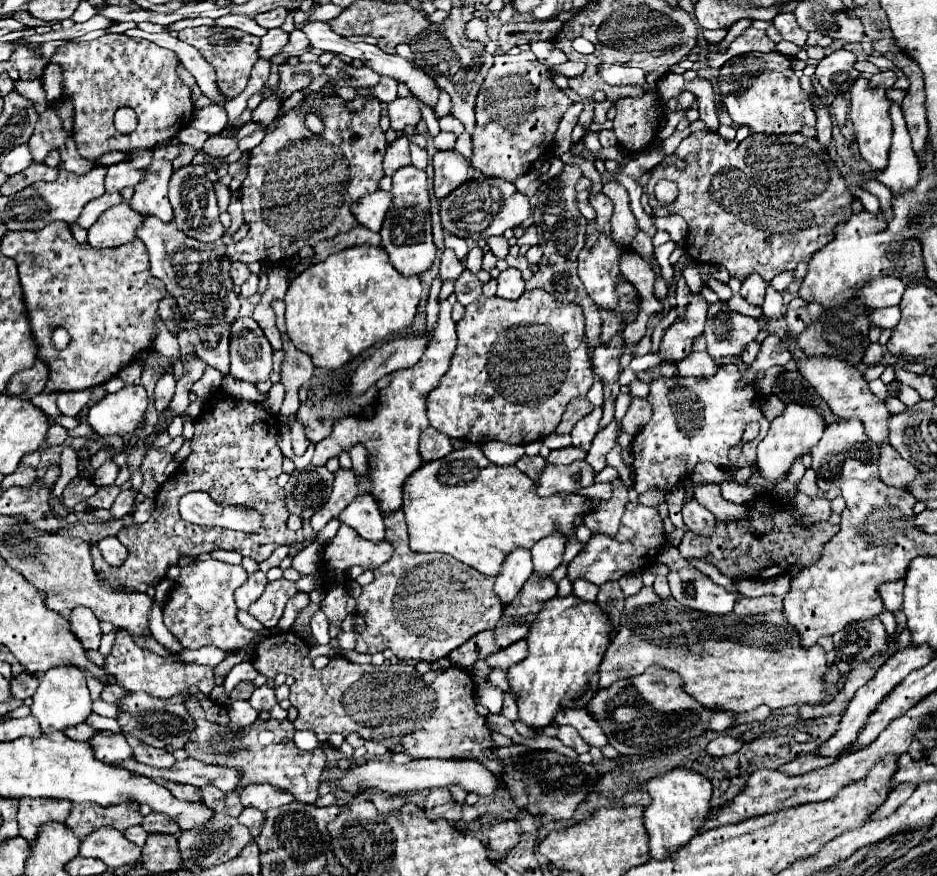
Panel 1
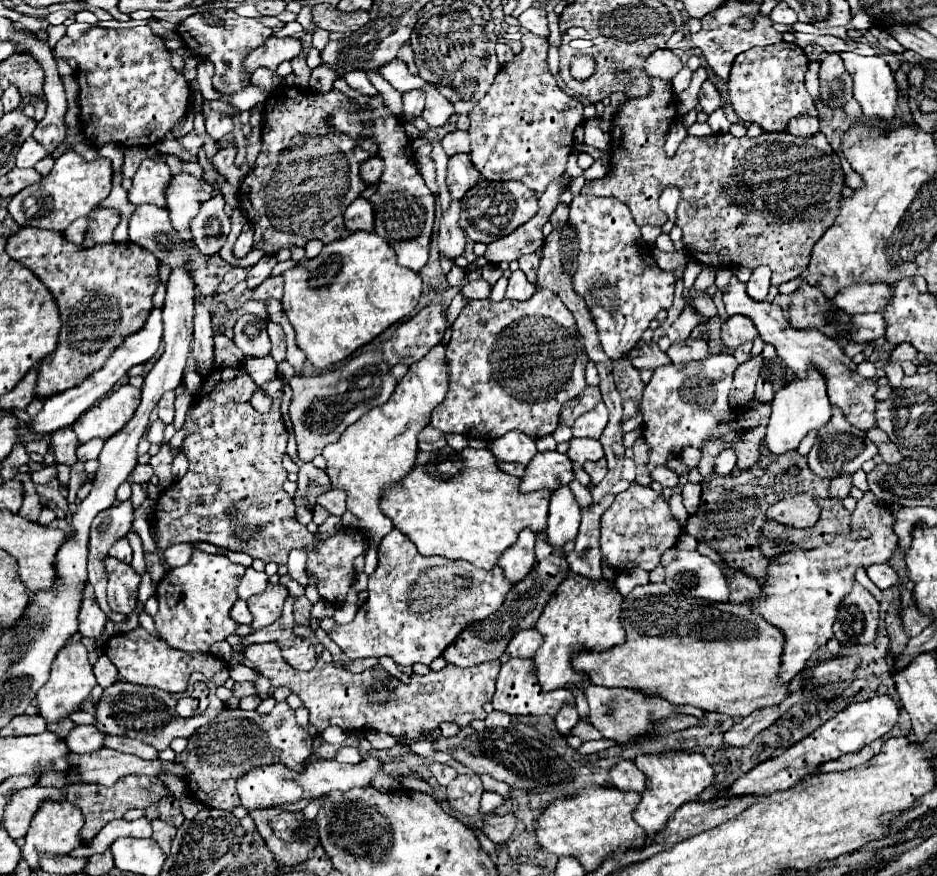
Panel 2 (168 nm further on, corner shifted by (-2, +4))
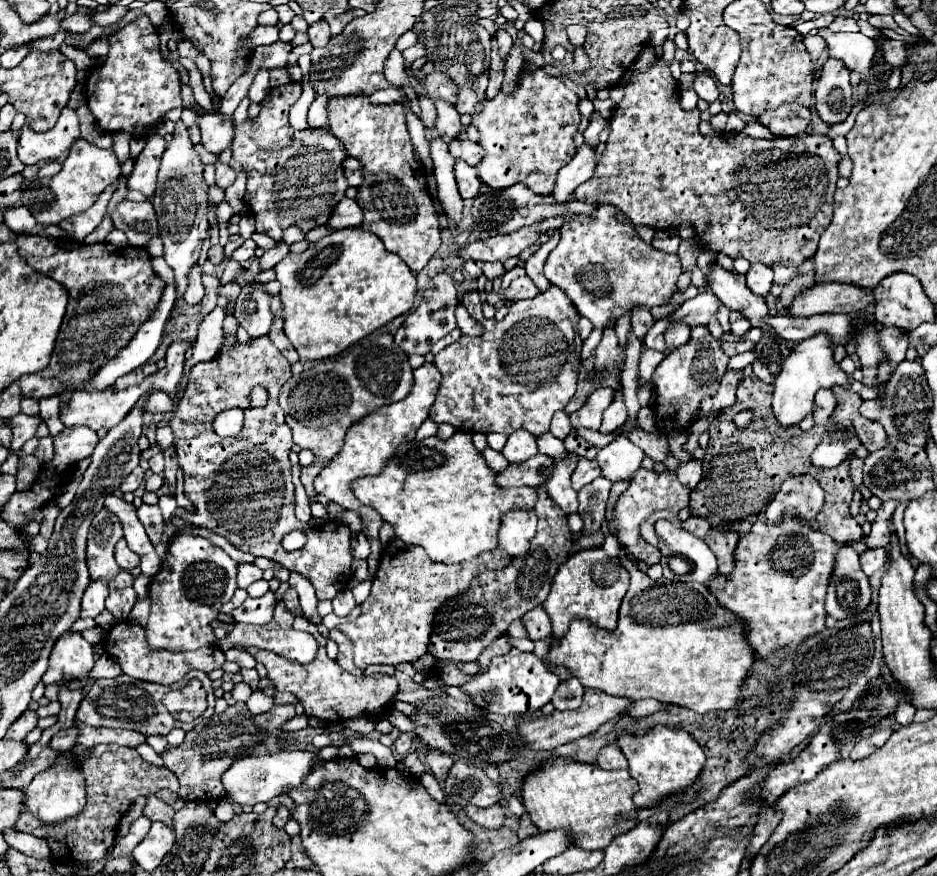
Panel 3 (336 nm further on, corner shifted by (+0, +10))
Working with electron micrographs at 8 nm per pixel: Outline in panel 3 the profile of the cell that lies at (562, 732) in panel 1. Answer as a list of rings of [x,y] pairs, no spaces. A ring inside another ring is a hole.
[[[568,677],[560,683],[560,687],[556,689],[554,697],[552,697],[552,705],[558,711],[566,711],[566,709],[576,709],[580,707],[584,697],[584,687],[580,685],[580,681],[576,677]]]

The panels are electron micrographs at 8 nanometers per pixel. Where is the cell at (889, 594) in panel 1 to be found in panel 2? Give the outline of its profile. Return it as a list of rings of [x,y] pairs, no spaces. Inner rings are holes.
[[[874,565],[874,567],[868,567],[866,573],[868,573],[870,581],[872,581],[876,587],[880,587],[882,591],[894,587],[894,585],[898,583],[898,579],[900,579],[898,573],[896,573],[890,565]]]

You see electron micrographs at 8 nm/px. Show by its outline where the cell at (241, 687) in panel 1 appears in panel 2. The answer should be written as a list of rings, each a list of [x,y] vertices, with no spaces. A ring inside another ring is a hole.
[[[242,681],[242,683],[234,683],[232,693],[234,693],[234,697],[242,699],[242,697],[248,697],[248,695],[256,693],[256,689],[254,689],[254,685],[250,681]]]

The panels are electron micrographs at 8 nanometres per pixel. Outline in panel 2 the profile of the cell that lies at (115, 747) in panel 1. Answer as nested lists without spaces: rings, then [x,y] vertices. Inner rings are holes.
[[[78,725],[66,737],[66,745],[72,753],[94,753],[104,747],[104,733],[94,725]]]

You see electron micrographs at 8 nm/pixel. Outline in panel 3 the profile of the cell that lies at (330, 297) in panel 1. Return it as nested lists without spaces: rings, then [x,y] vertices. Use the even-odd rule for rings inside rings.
[[[360,227],[332,231],[300,255],[288,255],[276,267],[282,285],[284,333],[300,359],[326,359],[412,309],[416,277],[408,265],[384,249],[380,237]]]

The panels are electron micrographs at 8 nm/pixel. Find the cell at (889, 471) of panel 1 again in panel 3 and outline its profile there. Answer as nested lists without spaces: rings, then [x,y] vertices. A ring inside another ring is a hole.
[[[860,415],[860,417],[856,417],[856,419],[852,421],[852,425],[854,425],[854,429],[856,429],[856,435],[858,435],[860,443],[862,443],[870,453],[882,449],[882,447],[888,443],[886,431],[884,431],[884,427],[882,427],[880,423],[870,421],[870,419],[866,419],[866,417]]]

